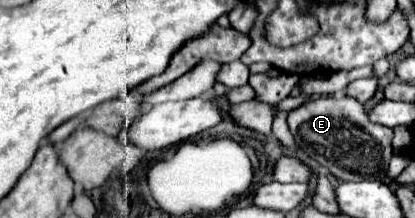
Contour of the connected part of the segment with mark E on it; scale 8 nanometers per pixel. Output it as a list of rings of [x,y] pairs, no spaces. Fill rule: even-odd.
[[[352,97],[310,99],[288,113],[288,127],[300,149],[320,167],[342,181],[388,181],[386,171],[392,155],[392,129],[372,123],[362,103]]]

